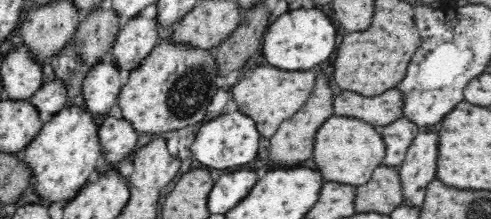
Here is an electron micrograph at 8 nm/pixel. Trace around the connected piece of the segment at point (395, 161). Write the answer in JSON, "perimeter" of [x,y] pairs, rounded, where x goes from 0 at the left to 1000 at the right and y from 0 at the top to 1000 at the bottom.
{"perimeter":[[[831,534],[811,539],[786,575],[766,580],[782,635],[786,712],[780,749],[809,767],[823,740],[829,685],[839,639],[859,598],[847,562],[839,562]]]}

